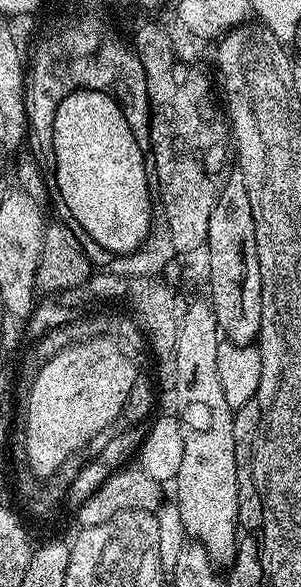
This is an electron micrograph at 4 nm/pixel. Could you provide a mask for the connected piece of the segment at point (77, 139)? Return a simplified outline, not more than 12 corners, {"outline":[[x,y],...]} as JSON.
{"outline":[[108,92],[55,110],[51,176],[112,254],[151,235],[146,153]]}

